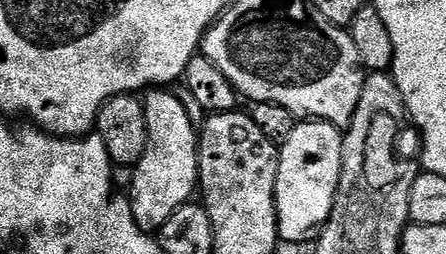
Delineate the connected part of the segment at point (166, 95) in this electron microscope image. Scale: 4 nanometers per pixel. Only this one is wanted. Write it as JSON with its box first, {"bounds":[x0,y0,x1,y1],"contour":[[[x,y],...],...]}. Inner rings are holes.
{"bounds":[128,87,198,234],"contour":[[[154,87],[145,94],[146,122],[148,123],[148,147],[133,166],[128,200],[136,223],[148,234],[158,230],[176,215],[176,211],[195,196],[198,184],[198,138],[196,124],[189,118],[184,103],[177,92]]]}

